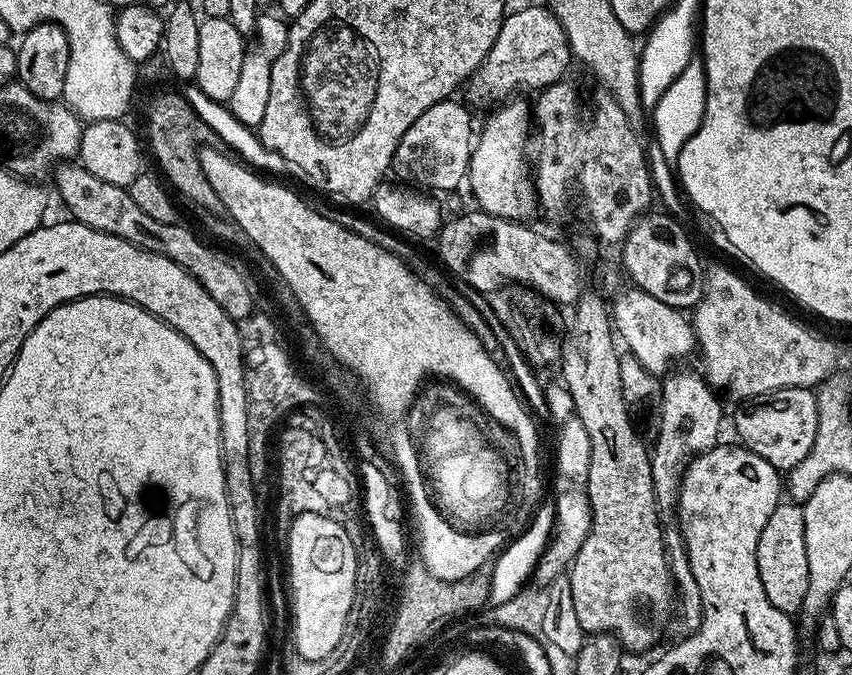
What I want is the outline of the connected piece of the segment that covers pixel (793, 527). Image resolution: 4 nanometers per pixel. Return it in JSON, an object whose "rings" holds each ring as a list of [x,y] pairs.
{"rings":[[[781,502],[776,505],[774,514],[770,514],[770,518],[766,518],[766,526],[762,526],[756,557],[758,578],[762,578],[762,590],[766,590],[766,598],[770,598],[778,610],[789,614],[799,613],[808,585],[806,522],[804,509],[799,503]]]}

